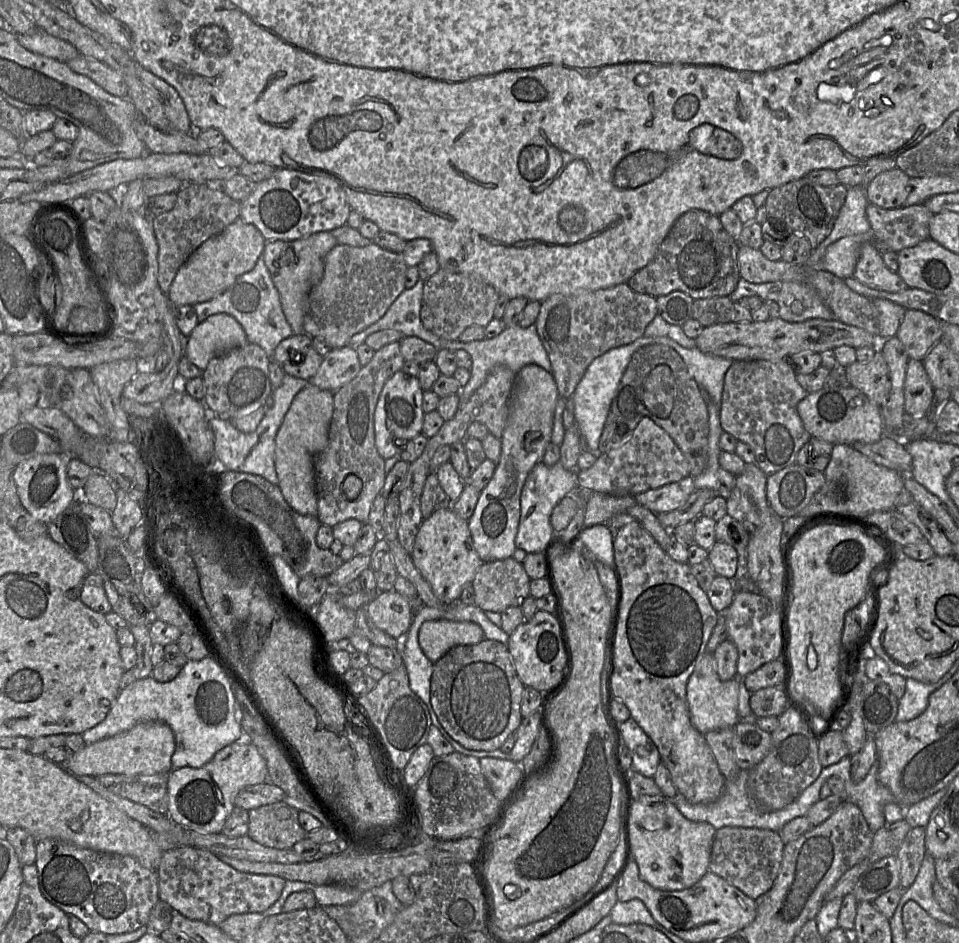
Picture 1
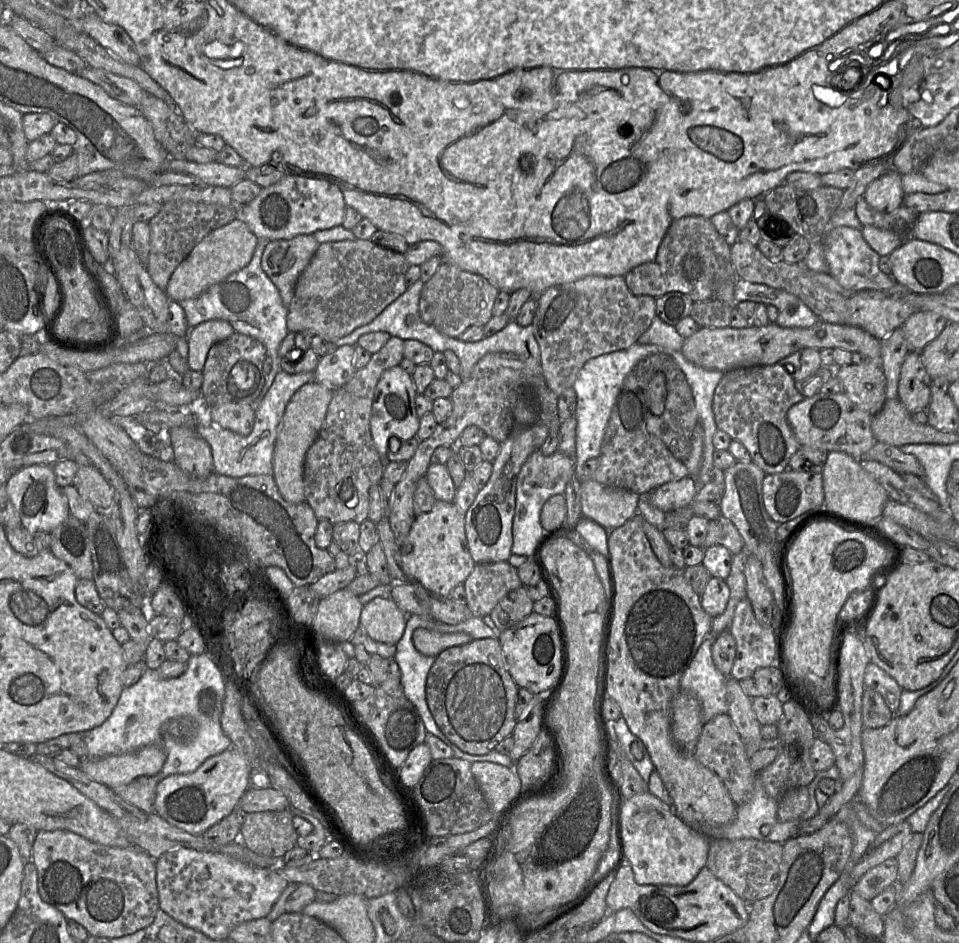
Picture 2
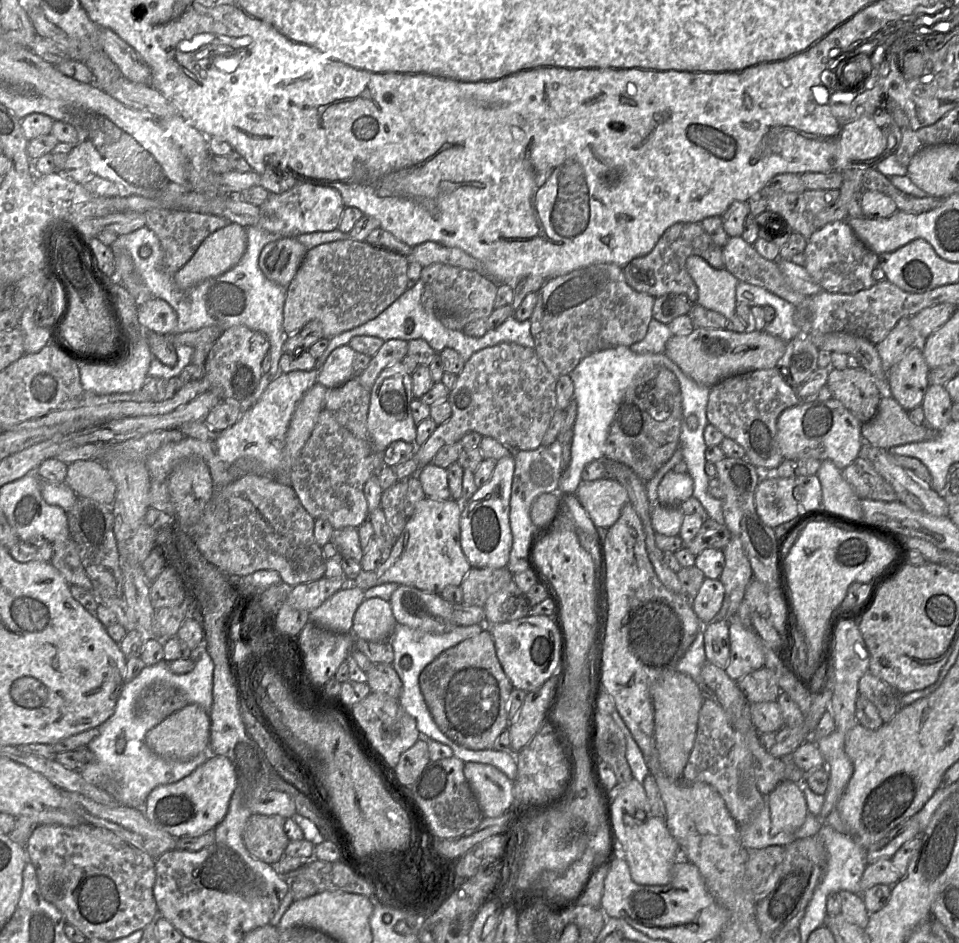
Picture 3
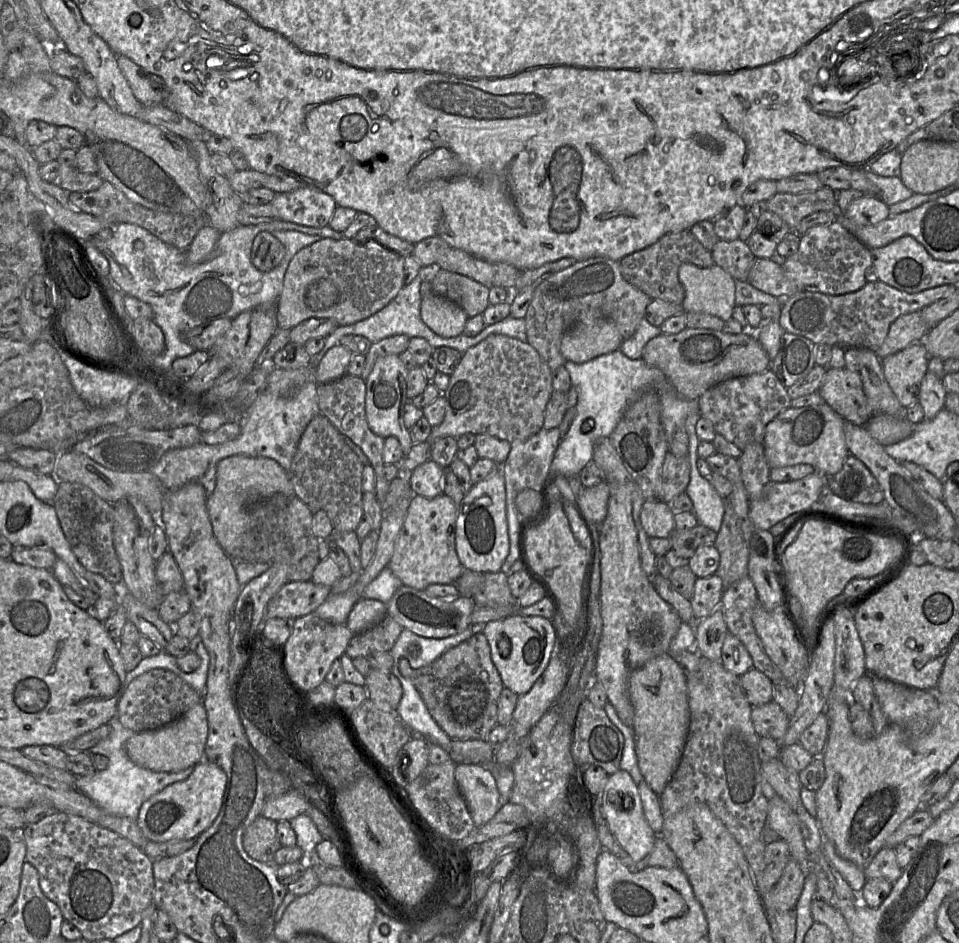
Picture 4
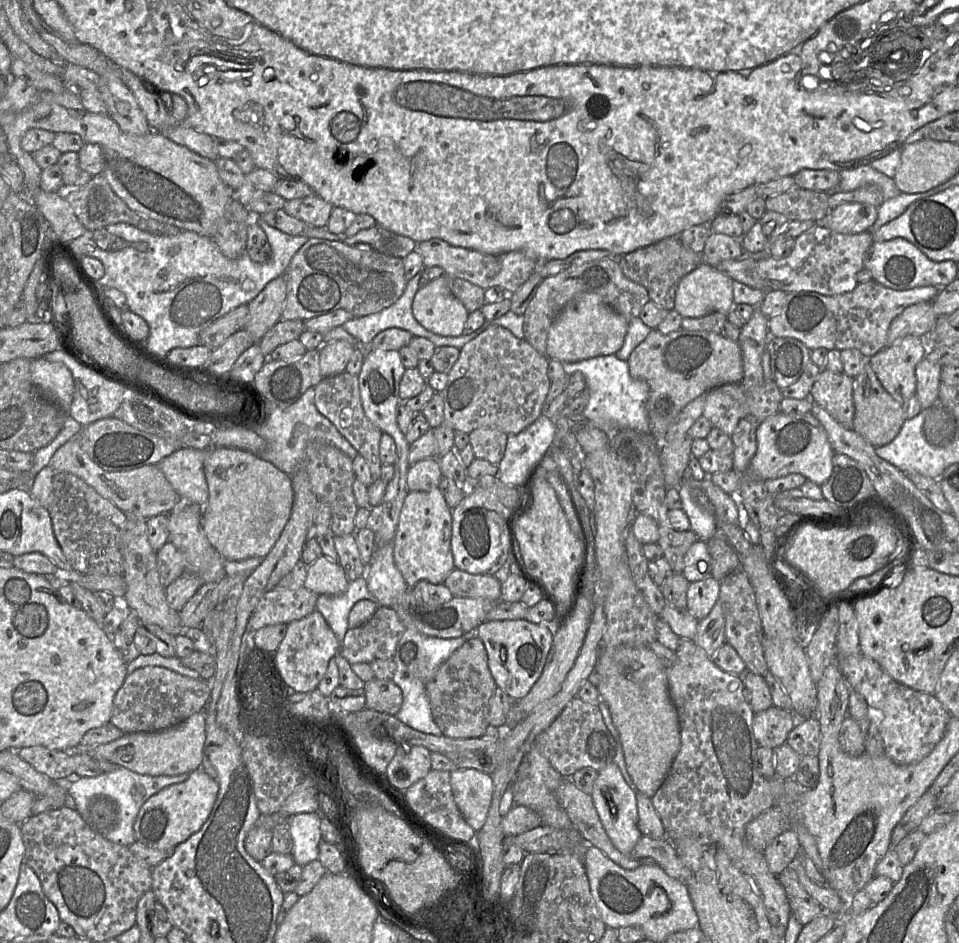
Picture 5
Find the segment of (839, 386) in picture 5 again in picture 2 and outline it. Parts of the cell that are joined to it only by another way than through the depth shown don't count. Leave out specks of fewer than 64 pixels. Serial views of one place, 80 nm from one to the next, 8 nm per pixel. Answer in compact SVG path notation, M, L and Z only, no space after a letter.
M882 357L860 365L835 366L834 375L842 382L843 392L861 410L872 416L881 411L887 399Z

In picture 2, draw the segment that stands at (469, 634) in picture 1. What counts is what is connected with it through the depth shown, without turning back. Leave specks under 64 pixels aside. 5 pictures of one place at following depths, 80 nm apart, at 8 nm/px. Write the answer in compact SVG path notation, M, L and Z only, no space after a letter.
M425 628L416 629L412 639L418 652L432 657L437 657L450 647L465 645L473 640L466 633L440 633Z

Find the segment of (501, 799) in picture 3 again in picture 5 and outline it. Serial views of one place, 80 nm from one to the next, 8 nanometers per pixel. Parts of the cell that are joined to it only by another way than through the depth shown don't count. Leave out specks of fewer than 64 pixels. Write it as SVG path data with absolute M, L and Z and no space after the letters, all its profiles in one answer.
M473 768L450 772L454 801L465 821L478 832L485 823L492 800L491 775Z

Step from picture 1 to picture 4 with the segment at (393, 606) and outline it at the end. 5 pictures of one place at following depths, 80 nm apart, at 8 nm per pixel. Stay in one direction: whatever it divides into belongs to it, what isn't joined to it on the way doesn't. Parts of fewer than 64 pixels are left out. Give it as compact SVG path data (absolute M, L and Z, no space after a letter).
M361 598L352 608L346 626L353 634L363 632L383 620L387 605L374 599Z

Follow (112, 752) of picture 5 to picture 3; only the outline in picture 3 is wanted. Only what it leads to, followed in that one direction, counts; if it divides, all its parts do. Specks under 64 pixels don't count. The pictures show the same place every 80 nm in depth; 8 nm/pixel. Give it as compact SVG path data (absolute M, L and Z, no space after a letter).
M189 704L165 718L149 730L145 736L146 746L157 756L167 760L188 761L204 751L210 740L208 712L198 704Z

